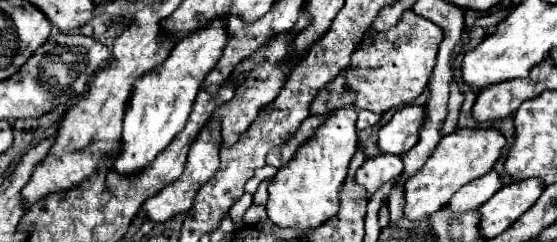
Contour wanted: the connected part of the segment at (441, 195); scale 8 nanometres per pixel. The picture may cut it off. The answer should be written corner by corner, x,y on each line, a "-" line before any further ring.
459,129
445,135
439,141
439,147
435,147
427,165
423,165
411,179
405,181
405,215
409,219
423,219
435,213
439,207
447,205
459,187
493,169
505,145
507,139
497,129

